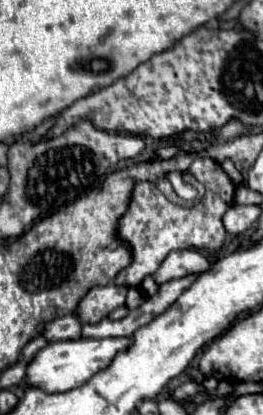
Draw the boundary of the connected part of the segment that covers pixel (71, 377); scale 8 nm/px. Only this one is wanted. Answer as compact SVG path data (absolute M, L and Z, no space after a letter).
M103 338L103 340L63 340L49 344L35 356L27 368L27 382L31 386L43 388L45 392L65 392L77 388L91 380L99 370L107 368L117 352L123 352L131 346L131 338Z

